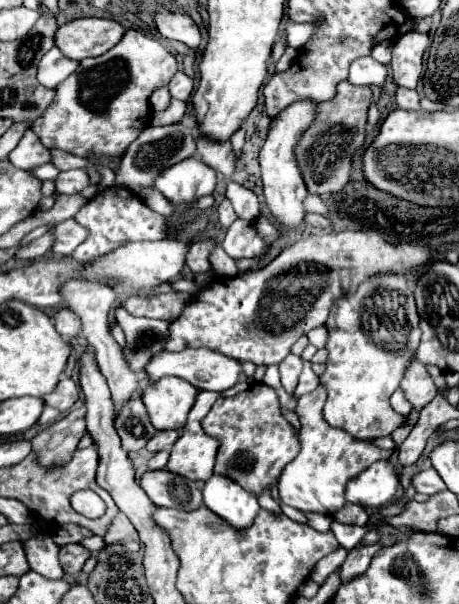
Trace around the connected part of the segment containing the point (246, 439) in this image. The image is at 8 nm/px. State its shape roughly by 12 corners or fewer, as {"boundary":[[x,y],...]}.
{"boundary":[[277,392],[219,396],[215,472],[257,496],[299,452]]}

